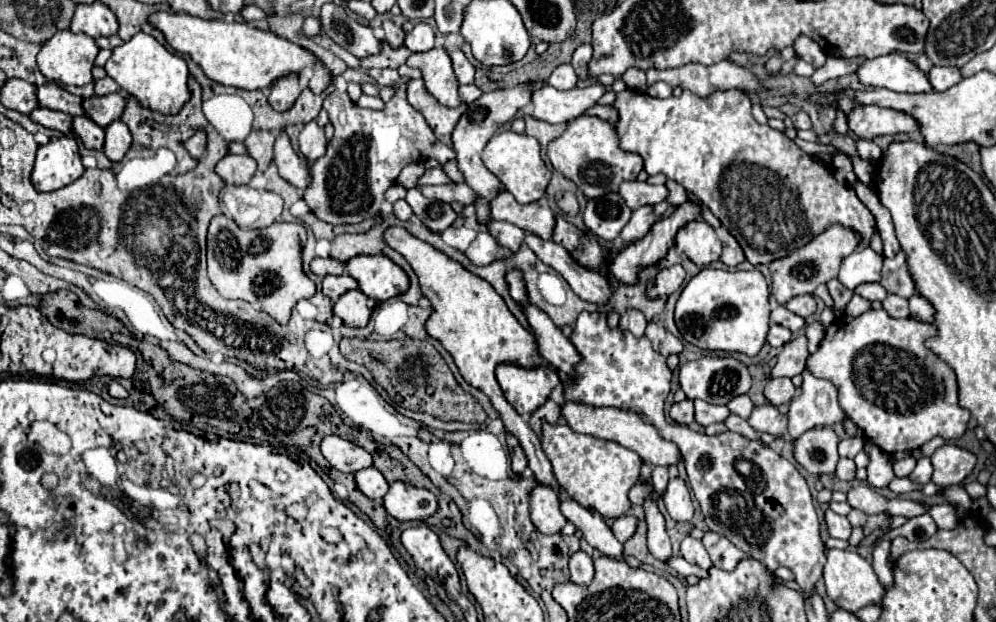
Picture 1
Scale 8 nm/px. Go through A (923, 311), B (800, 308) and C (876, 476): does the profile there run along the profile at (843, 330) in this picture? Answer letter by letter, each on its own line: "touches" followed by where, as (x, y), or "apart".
A: touches (921, 320)
B: apart
C: touches (876, 445)

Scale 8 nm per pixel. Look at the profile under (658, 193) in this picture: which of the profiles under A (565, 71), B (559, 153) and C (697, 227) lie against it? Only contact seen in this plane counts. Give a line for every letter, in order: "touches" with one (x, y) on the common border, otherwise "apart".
A: apart
B: touches (625, 180)
C: apart

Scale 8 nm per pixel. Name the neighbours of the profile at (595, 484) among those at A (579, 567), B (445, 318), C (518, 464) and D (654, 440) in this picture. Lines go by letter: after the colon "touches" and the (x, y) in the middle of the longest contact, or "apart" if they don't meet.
A: apart
B: touches (550, 462)
C: apart
D: touches (607, 440)

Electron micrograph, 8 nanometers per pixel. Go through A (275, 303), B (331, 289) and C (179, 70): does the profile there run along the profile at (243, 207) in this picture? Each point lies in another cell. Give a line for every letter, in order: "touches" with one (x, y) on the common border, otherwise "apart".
A: touches (245, 228)
B: apart
C: apart

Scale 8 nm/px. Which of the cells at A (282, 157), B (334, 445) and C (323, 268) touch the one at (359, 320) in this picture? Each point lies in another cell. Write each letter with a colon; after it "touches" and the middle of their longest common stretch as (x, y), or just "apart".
A: apart
B: apart
C: apart

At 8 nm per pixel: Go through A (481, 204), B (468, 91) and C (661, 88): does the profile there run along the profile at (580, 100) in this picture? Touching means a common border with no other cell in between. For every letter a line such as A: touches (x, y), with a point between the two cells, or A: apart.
A: touches (531, 99)
B: apart
C: apart

